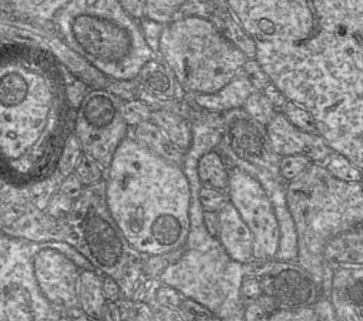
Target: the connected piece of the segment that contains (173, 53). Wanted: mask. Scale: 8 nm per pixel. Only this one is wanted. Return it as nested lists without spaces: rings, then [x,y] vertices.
[[[192,16],[163,25],[158,54],[172,69],[187,94],[218,92],[230,83],[248,60],[209,20]]]

